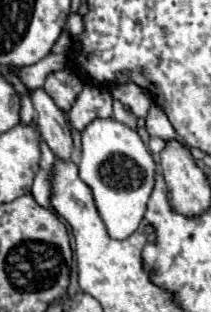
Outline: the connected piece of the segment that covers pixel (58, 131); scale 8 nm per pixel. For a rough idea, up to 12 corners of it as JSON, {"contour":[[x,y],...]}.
{"contour":[[40,88],[32,92],[38,130],[58,160],[72,160],[66,114]]}

